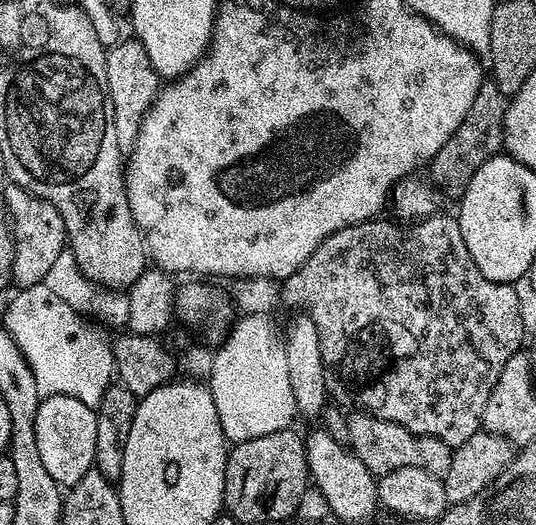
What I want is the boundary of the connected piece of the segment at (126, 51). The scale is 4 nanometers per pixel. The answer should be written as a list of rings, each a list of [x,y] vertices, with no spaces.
[[[125,37],[115,46],[107,47],[106,84],[114,108],[114,132],[118,136],[118,144],[121,151],[131,151],[136,137],[140,134],[142,120],[162,89],[162,79],[157,74],[154,64],[150,64],[146,48],[142,48],[142,44],[136,41],[135,37]]]

